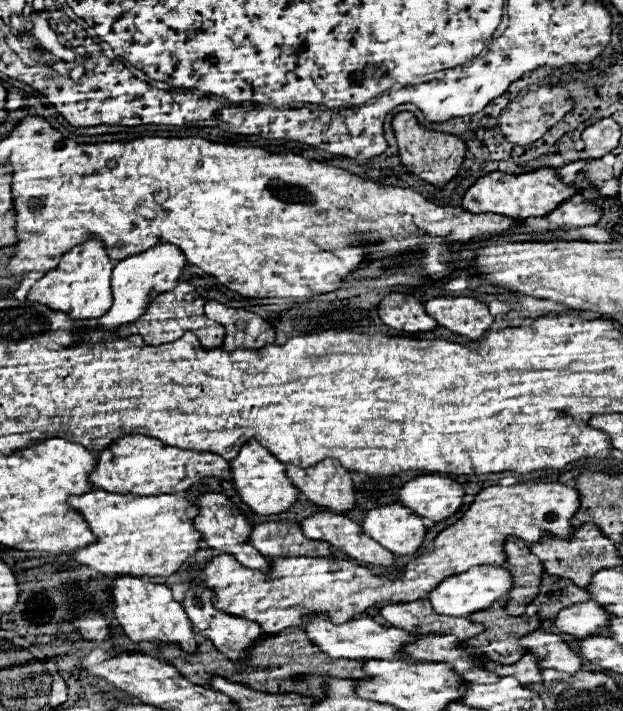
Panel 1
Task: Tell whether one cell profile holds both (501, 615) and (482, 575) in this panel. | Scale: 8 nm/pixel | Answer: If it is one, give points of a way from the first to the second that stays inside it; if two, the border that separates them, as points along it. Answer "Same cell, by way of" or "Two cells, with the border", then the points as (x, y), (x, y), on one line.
Two cells, with the border (467, 617), (468, 615), (472, 615), (472, 613), (492, 607), (492, 605), (496, 603), (496, 601), (500, 599), (501, 596), (508, 595)

